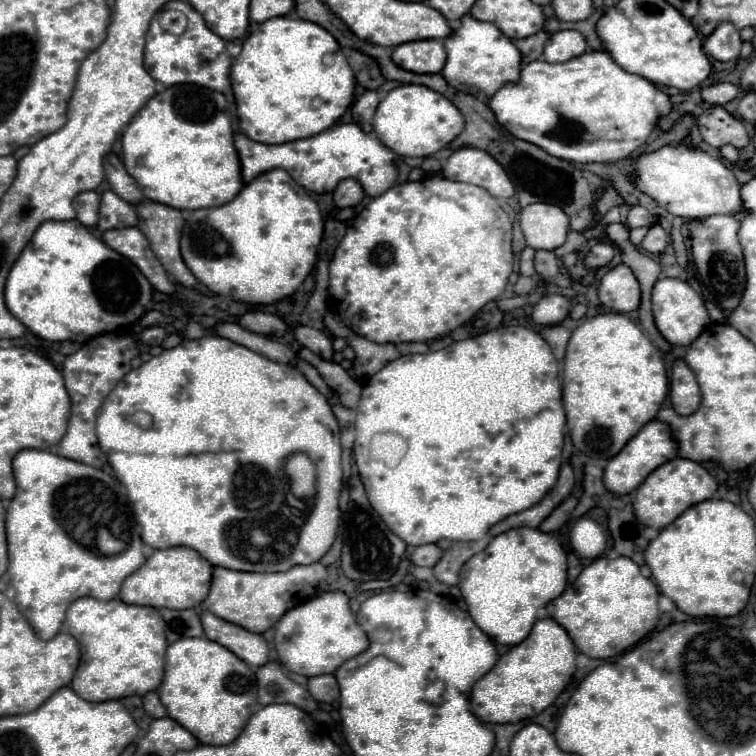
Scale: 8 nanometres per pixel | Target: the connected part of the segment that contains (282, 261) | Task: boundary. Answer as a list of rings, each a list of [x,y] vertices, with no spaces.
[[[274,168],[242,188],[242,192],[228,204],[194,210],[182,230],[180,250],[190,272],[214,294],[230,296],[236,302],[272,304],[298,290],[316,265],[318,246],[322,242],[324,222],[318,204],[308,192],[298,186],[286,170]]]

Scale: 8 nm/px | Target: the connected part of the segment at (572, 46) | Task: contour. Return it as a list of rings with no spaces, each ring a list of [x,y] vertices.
[[[558,30],[554,32],[544,46],[546,62],[566,62],[586,52],[586,40],[576,30]]]

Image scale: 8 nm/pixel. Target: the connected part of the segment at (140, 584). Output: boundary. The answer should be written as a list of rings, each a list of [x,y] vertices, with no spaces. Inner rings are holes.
[[[166,548],[166,550],[154,550],[154,554],[140,566],[134,574],[130,574],[120,590],[120,600],[126,604],[138,604],[138,606],[152,606],[152,608],[172,608],[172,610],[184,610],[184,608],[196,608],[202,604],[208,596],[212,580],[212,564],[204,560],[196,550],[192,548]]]

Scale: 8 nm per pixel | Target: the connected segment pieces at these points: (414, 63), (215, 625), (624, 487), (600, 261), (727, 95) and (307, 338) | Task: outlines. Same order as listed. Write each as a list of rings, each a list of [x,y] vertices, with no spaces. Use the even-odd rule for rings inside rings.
[[[418,40],[418,42],[406,42],[394,48],[392,60],[416,74],[438,74],[444,68],[446,62],[446,50],[442,40]]]
[[[202,612],[200,620],[206,638],[220,642],[224,648],[232,650],[240,660],[248,662],[250,666],[262,666],[268,662],[268,644],[260,634],[252,634],[236,624],[224,622],[212,612]]]
[[[648,422],[626,446],[624,450],[620,450],[620,454],[616,454],[608,466],[604,468],[604,486],[616,494],[616,496],[624,496],[624,494],[630,494],[632,490],[636,490],[644,478],[656,470],[658,466],[662,466],[664,462],[676,458],[676,452],[678,452],[678,446],[668,430],[668,426],[664,426],[662,422]]]
[[[604,242],[595,245],[588,250],[586,254],[586,266],[590,268],[602,268],[606,264],[610,264],[610,260],[614,258],[614,246],[610,242]]]
[[[728,82],[702,88],[702,100],[706,100],[712,106],[722,106],[722,104],[734,100],[736,94],[738,94],[738,88],[734,84],[728,84]]]
[[[298,326],[294,330],[294,336],[296,340],[310,348],[316,356],[320,356],[322,360],[328,360],[332,362],[332,354],[334,354],[334,348],[332,348],[332,342],[330,338],[322,332],[322,330],[316,330],[316,328],[310,328],[310,326]]]

